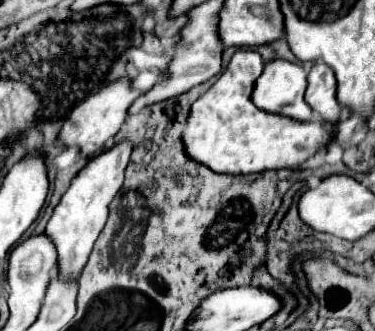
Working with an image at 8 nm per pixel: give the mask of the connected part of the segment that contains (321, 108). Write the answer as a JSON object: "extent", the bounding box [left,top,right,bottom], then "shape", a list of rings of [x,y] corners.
{"extent":[305,62,341,126],"shape":[[[317,62],[309,76],[307,76],[307,92],[305,92],[305,100],[307,104],[313,108],[313,112],[317,112],[325,124],[335,126],[339,122],[339,112],[341,106],[335,100],[335,90],[337,90],[337,80],[331,72],[331,68],[323,62]]]}

